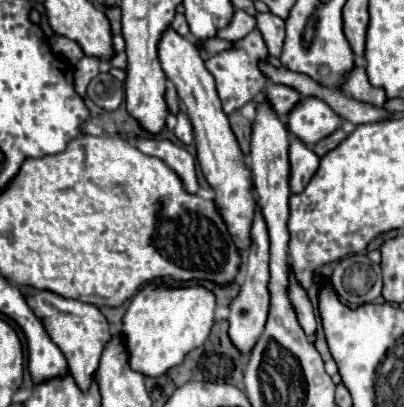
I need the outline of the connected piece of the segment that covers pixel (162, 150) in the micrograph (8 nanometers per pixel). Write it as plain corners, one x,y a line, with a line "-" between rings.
157,136
135,138
135,144
139,146
139,150
143,154
161,158
171,170
175,170
179,174
179,178
183,180
187,192
191,192
191,194
197,192
199,184
197,184
197,176
195,176
195,160
183,146
177,146
171,140
157,138

